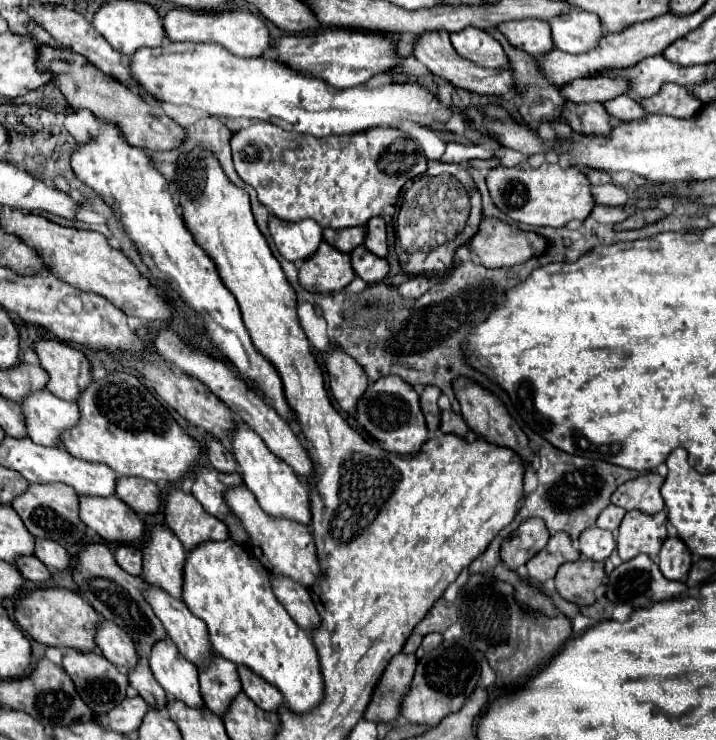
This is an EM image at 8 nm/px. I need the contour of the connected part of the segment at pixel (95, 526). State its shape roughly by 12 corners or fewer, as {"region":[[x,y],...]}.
{"region":[[80,495],[80,521],[108,543],[144,539],[118,497]]}

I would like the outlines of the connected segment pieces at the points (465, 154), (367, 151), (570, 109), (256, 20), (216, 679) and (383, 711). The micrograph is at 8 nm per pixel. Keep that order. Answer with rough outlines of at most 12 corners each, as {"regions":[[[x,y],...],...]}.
{"regions":[[[448,143],[446,163],[490,159],[492,149],[480,145]],[[254,123],[234,167],[284,221],[366,225],[426,157],[400,129]],[[564,101],[564,121],[576,133],[608,135],[602,103]],[[248,9],[164,17],[170,41],[218,43],[238,57],[272,49],[264,21]],[[214,655],[198,681],[218,717],[242,691],[236,665]],[[398,653],[364,713],[364,719],[400,717],[410,687],[414,655]]]}

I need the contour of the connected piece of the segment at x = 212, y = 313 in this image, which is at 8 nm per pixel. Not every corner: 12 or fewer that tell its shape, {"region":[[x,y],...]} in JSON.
{"region":[[118,125],[72,153],[152,275],[204,317],[210,341],[294,421],[216,263],[170,185]]}

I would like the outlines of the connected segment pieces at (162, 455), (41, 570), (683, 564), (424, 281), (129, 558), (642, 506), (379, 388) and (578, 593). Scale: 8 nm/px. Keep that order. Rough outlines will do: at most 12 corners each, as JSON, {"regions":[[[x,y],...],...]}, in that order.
{"regions":[[[132,373],[78,397],[78,459],[178,481],[200,445]],[[20,557],[16,567],[30,581],[50,579],[46,565],[32,557]],[[678,537],[662,545],[664,577],[682,581],[690,571],[692,555]],[[416,275],[398,287],[402,297],[420,297],[428,291],[428,275]],[[120,545],[114,559],[130,575],[142,573],[140,547]],[[640,475],[620,485],[612,503],[660,513],[664,477]],[[380,377],[356,421],[382,449],[418,453],[428,439],[418,393]],[[578,559],[560,565],[560,597],[578,607],[594,605],[604,583],[604,563]]]}

